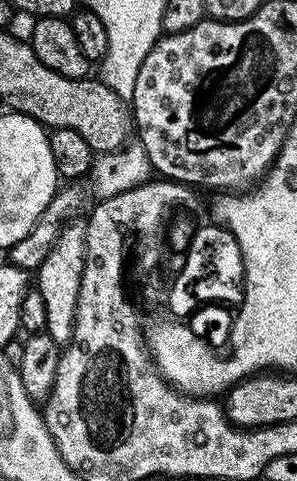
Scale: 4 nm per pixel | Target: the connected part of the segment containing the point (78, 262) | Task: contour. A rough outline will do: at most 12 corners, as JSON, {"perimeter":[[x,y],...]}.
{"perimeter":[[69,220],[34,274],[44,330],[67,344],[86,260],[86,225]]}

